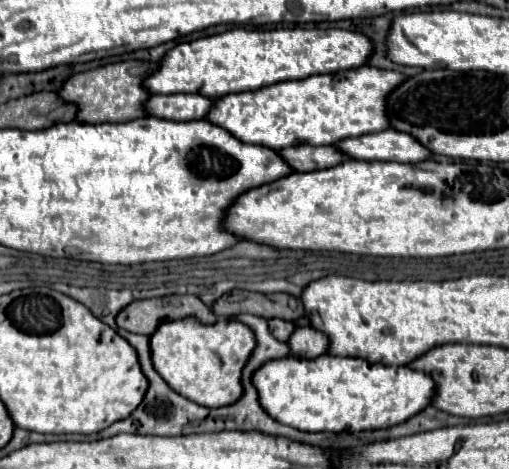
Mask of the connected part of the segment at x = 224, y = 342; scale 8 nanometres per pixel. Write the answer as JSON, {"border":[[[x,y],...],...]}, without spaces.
{"border":[[[195,317],[165,321],[151,337],[157,373],[161,373],[173,391],[205,407],[233,405],[243,395],[241,373],[255,347],[255,333],[247,325],[227,319],[213,325],[203,325]]]}

